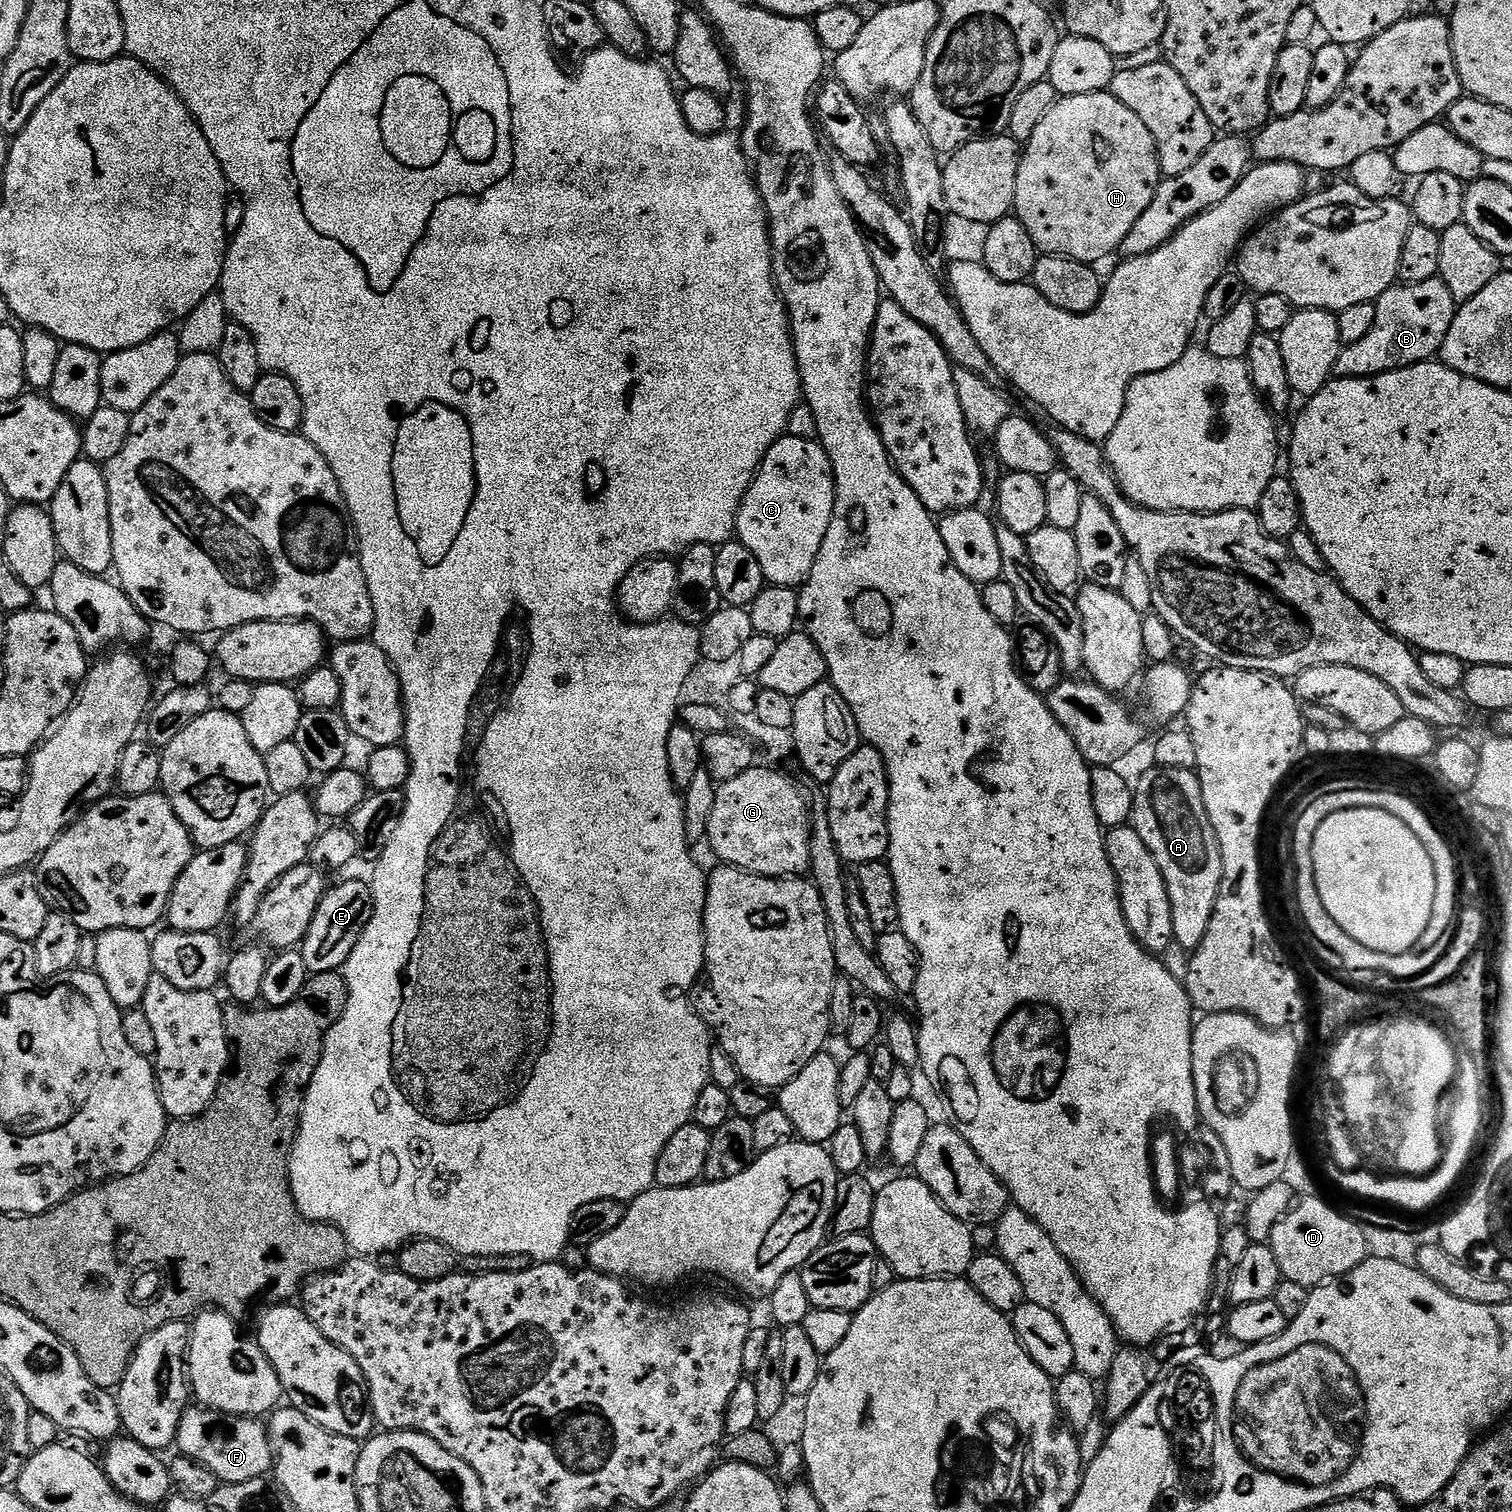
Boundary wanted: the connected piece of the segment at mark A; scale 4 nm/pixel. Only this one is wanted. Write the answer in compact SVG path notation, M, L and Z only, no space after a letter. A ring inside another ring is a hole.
M1152 766L1149 772L1141 774L1140 781L1135 781L1130 824L1142 838L1142 842L1146 842L1150 854L1154 854L1154 862L1158 862L1158 870L1162 870L1162 878L1170 894L1170 906L1174 918L1173 941L1180 943L1186 949L1196 949L1202 938L1206 938L1206 930L1222 882L1222 854L1218 846L1218 838L1214 834L1214 826L1210 826L1210 818L1204 809L1199 776L1191 768L1174 770Z

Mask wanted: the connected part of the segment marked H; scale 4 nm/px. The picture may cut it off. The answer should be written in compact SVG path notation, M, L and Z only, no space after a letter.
M1111 91L1062 96L1057 99L1054 106L1050 106L1046 118L1042 118L1042 122L1038 122L1034 134L1023 145L1018 166L1014 215L1017 220L1022 222L1022 226L1026 226L1026 234L1030 234L1030 238L1034 238L1037 253L1045 256L1069 256L1072 260L1096 266L1099 265L1099 260L1106 259L1111 252L1115 253L1119 249L1122 238L1126 238L1126 234L1130 234L1134 222L1138 222L1138 218L1142 218L1142 214L1146 214L1146 206L1150 206L1150 202L1154 202L1154 194L1158 190L1161 179L1160 159L1156 153L1154 138L1150 134L1150 130L1146 130L1142 118L1138 118L1138 114L1134 114L1134 110L1130 110L1130 106L1122 106L1122 102L1118 102L1118 98L1114 98Z

